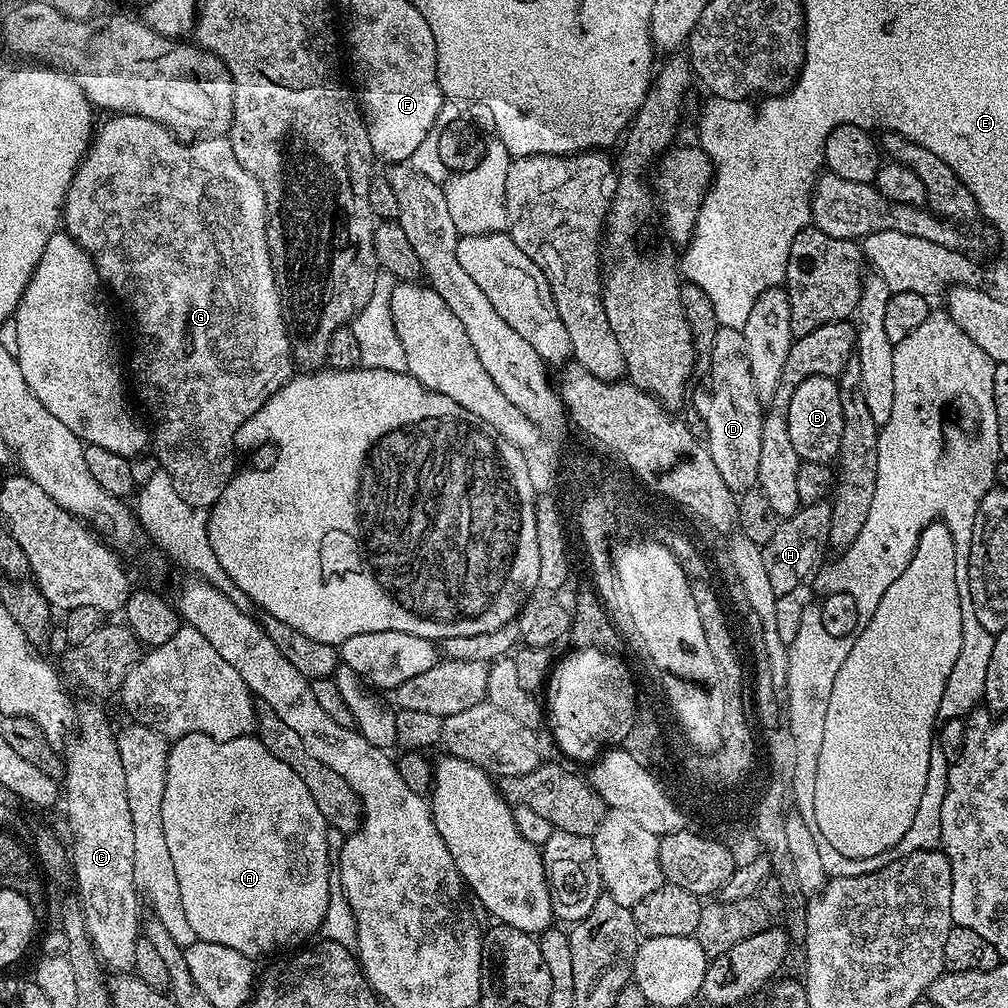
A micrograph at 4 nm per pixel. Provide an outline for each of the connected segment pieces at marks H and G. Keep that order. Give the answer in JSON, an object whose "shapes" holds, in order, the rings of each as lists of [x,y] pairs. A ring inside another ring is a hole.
{"shapes":[[[[828,500],[803,505],[793,516],[781,519],[774,530],[774,538],[770,538],[770,542],[766,542],[762,546],[766,574],[770,578],[770,586],[774,586],[777,596],[795,593],[796,587],[808,575],[811,577],[817,571],[816,563],[823,558],[824,548],[829,547],[831,513],[832,506]]],[[[112,114],[107,117],[109,120],[104,125],[97,127],[94,132],[94,139],[88,145],[87,153],[83,160],[80,161],[80,167],[77,168],[74,178],[68,187],[68,193],[64,199],[64,207],[62,209],[62,228],[68,235],[74,238],[74,242],[78,242],[78,246],[82,246],[82,250],[86,250],[86,254],[96,263],[96,269],[100,275],[101,281],[106,285],[107,291],[112,292],[132,311],[132,316],[136,319],[136,340],[138,348],[132,352],[132,376],[130,372],[130,380],[136,383],[136,392],[144,399],[144,404],[148,407],[148,412],[152,415],[152,420],[156,425],[150,428],[150,448],[156,451],[156,460],[161,469],[170,474],[170,478],[174,482],[174,490],[178,490],[178,494],[182,494],[182,499],[190,502],[190,506],[195,508],[211,509],[216,503],[217,498],[222,494],[222,490],[228,485],[234,473],[237,471],[238,465],[232,457],[232,448],[236,444],[236,431],[243,426],[250,417],[257,412],[264,403],[278,391],[283,384],[290,379],[294,372],[294,361],[291,351],[286,350],[286,329],[284,326],[284,312],[280,308],[280,291],[276,285],[274,278],[274,270],[270,262],[270,250],[266,246],[266,202],[262,194],[262,186],[258,186],[258,178],[254,178],[254,174],[250,174],[250,170],[246,170],[246,166],[242,166],[242,162],[238,162],[238,158],[234,158],[234,146],[230,146],[227,135],[212,134],[207,138],[196,138],[191,142],[185,142],[183,139],[172,135],[168,129],[163,128],[158,122],[154,122],[150,118],[142,118],[141,116],[129,116],[127,114]]]]}

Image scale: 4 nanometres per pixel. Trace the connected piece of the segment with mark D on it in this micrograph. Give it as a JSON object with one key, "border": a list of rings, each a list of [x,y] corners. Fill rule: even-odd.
{"border":[[[717,327],[712,336],[712,365],[708,368],[708,389],[704,396],[696,400],[696,412],[708,431],[706,447],[710,458],[714,458],[714,466],[718,466],[718,474],[722,474],[722,482],[730,486],[734,493],[747,492],[748,489],[757,487],[758,454],[762,454],[762,422],[765,409],[756,387],[754,378],[750,378],[750,358],[746,358],[746,338],[739,328]]]}

